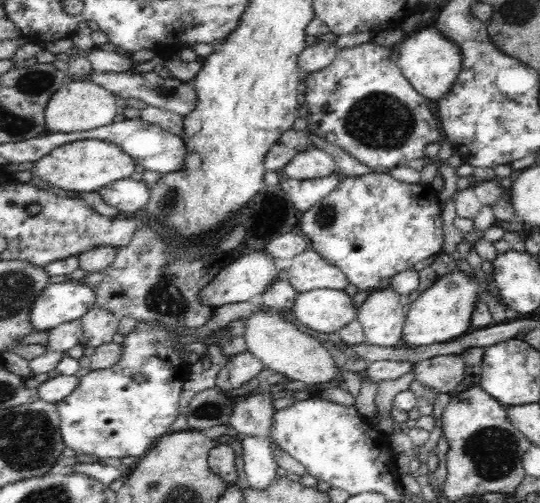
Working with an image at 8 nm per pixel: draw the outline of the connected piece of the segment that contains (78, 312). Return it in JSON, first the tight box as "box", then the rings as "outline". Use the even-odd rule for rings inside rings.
{"box":[30,280,95,332],"outline":[[[71,280],[49,283],[30,312],[33,332],[80,319],[95,304],[95,288],[87,282]]]}

